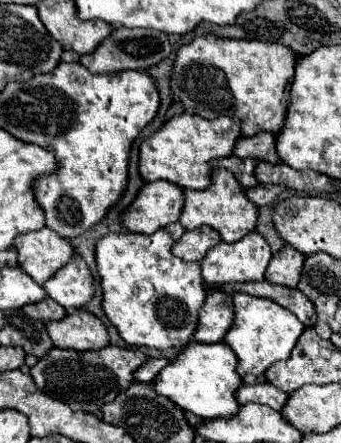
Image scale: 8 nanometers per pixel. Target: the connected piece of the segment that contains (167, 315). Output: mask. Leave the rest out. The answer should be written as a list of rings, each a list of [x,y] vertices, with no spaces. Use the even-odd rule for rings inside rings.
[[[159,230],[155,234],[133,234],[133,232],[119,232],[119,234],[105,234],[97,246],[95,246],[95,262],[97,262],[97,274],[101,278],[101,288],[103,288],[103,302],[101,302],[101,308],[105,312],[105,316],[109,318],[109,322],[117,328],[119,336],[131,344],[131,346],[145,346],[145,348],[159,348],[159,350],[165,350],[165,348],[183,348],[189,340],[193,340],[193,332],[195,332],[195,324],[197,324],[197,312],[201,308],[201,302],[205,302],[205,288],[203,288],[203,276],[201,276],[201,266],[199,262],[183,262],[179,258],[175,258],[171,254],[171,244],[173,244],[173,238],[167,230]],[[161,264],[167,264],[165,270],[161,270]]]

